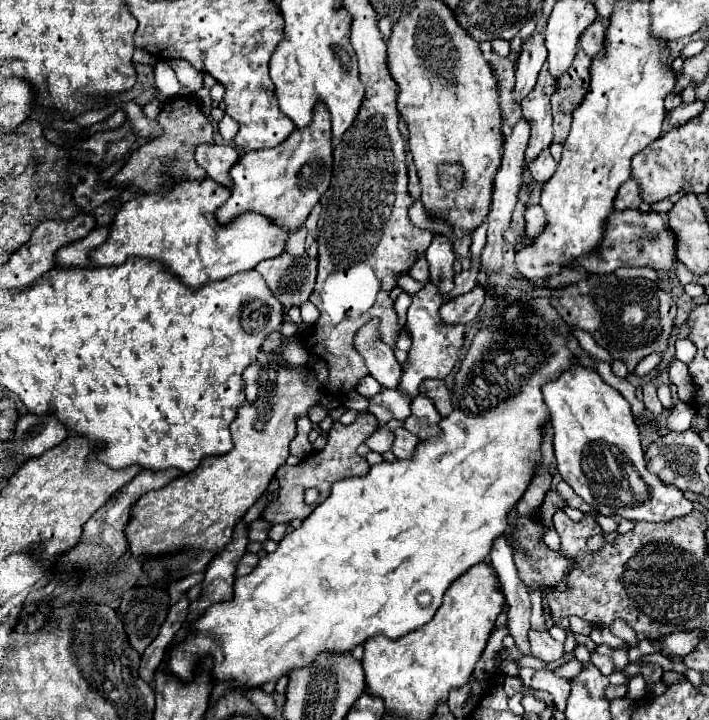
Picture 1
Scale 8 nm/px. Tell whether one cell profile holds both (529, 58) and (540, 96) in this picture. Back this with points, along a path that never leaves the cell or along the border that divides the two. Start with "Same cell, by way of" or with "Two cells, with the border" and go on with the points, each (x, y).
Two cells, with the border (521, 105), (523, 105), (524, 100), (528, 99), (530, 92), (536, 87), (540, 70), (545, 61), (547, 61)

